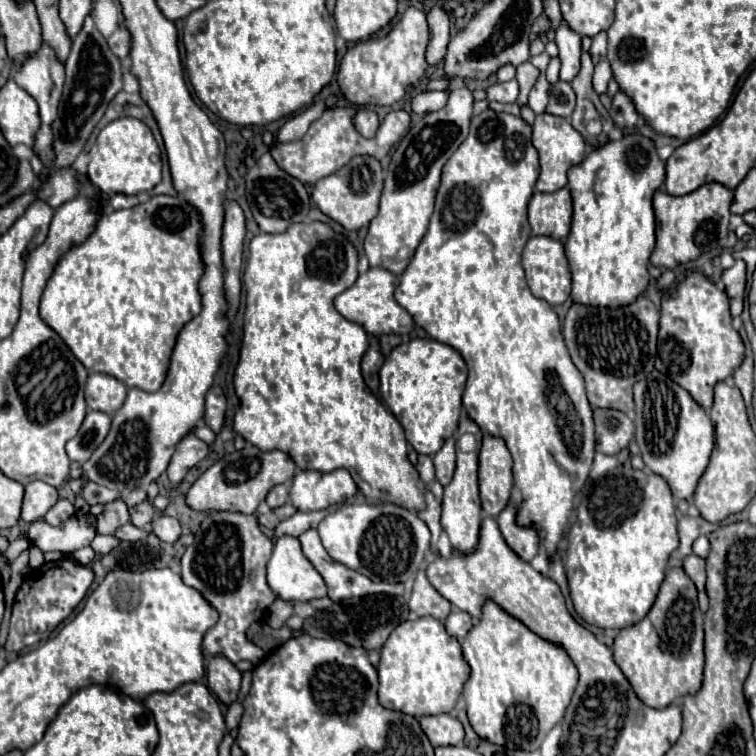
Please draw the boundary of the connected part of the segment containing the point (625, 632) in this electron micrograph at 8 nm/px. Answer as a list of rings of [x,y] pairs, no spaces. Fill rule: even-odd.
[[[681,566],[667,570],[661,590],[657,594],[657,600],[653,608],[649,610],[649,614],[641,622],[619,630],[619,636],[615,638],[615,644],[613,644],[613,656],[615,656],[617,666],[623,670],[633,690],[637,692],[639,700],[651,708],[665,708],[671,702],[677,702],[681,696],[695,694],[701,688],[703,664],[705,664],[703,660],[703,614],[697,604],[697,588]]]

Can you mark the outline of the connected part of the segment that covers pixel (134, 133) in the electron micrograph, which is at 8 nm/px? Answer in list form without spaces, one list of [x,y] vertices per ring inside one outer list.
[[[117,118],[109,122],[97,136],[93,148],[89,150],[89,182],[103,194],[139,194],[149,192],[161,182],[161,150],[151,134],[151,130],[137,118]]]

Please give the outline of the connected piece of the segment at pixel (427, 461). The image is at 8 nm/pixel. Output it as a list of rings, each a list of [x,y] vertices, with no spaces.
[[[419,456],[419,464],[417,464],[417,472],[423,484],[431,484],[435,480],[435,470],[433,470],[433,460],[431,456]]]

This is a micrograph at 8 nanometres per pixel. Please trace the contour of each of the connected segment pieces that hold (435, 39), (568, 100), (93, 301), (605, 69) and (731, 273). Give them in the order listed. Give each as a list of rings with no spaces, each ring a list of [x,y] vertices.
[[[437,6],[427,14],[429,22],[429,46],[425,52],[425,60],[429,66],[435,66],[445,56],[445,48],[449,42],[449,16],[447,10]]]
[[[555,82],[549,88],[549,104],[547,104],[547,112],[555,114],[555,116],[563,116],[563,118],[571,118],[571,112],[575,108],[575,92],[571,88],[569,82]]]
[[[153,196],[151,202],[147,202],[147,204],[139,204],[139,206],[129,208],[129,210],[113,210],[113,212],[101,214],[97,218],[97,224],[95,224],[95,230],[91,232],[91,236],[85,242],[71,246],[57,262],[51,278],[47,280],[45,292],[41,296],[41,318],[45,320],[45,324],[49,324],[65,340],[65,344],[69,344],[71,352],[85,364],[85,368],[89,372],[103,372],[103,374],[115,376],[127,388],[141,388],[145,392],[159,390],[167,378],[167,368],[169,368],[171,352],[175,348],[177,334],[191,318],[195,318],[201,312],[199,280],[205,272],[205,264],[201,258],[201,230],[203,230],[201,214],[183,196]]]
[[[601,60],[595,66],[595,74],[593,74],[593,88],[597,94],[603,94],[607,90],[607,82],[611,80],[611,68],[607,60]]]
[[[737,260],[733,268],[725,270],[721,274],[721,280],[725,284],[725,292],[729,296],[729,310],[731,316],[739,316],[743,312],[743,302],[745,302],[745,286],[747,286],[747,278],[745,278],[745,262]]]

